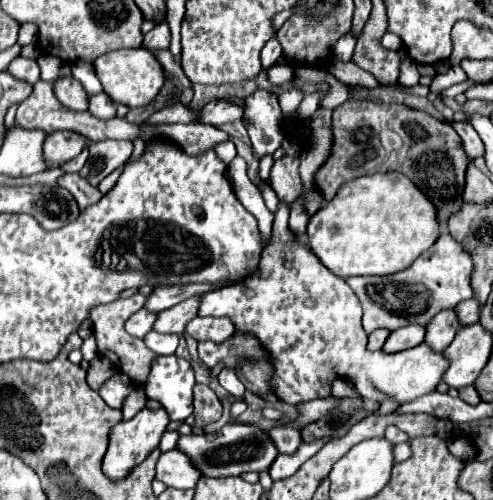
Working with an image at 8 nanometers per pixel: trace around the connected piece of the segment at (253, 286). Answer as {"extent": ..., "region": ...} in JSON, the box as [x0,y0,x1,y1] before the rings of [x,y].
{"extent":[198,202,448,404],"region":[[[278,202],[274,228],[272,228],[272,242],[270,248],[262,254],[262,262],[258,274],[242,284],[232,284],[228,288],[216,288],[212,292],[202,294],[198,316],[228,316],[234,320],[238,332],[252,332],[260,344],[270,352],[270,362],[274,366],[272,388],[274,394],[286,404],[298,404],[312,398],[330,396],[330,382],[334,378],[348,376],[354,380],[362,398],[382,404],[386,398],[396,400],[400,404],[412,402],[424,394],[434,392],[436,384],[440,382],[444,370],[448,368],[448,360],[432,352],[426,344],[418,344],[410,350],[402,350],[398,354],[386,354],[382,350],[368,352],[366,350],[367,334],[362,324],[362,306],[358,296],[354,296],[352,288],[346,284],[344,278],[334,276],[306,246],[304,238],[294,238],[288,230],[288,214],[290,206]]]}

